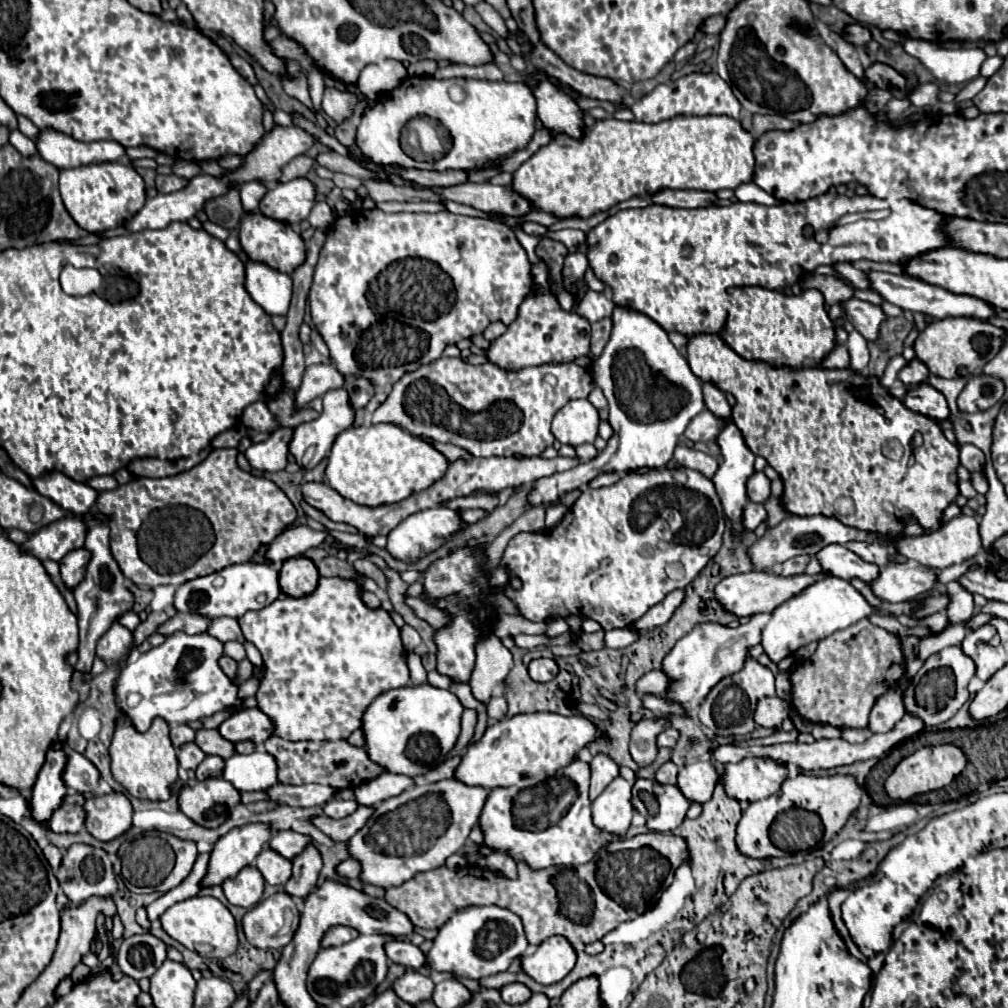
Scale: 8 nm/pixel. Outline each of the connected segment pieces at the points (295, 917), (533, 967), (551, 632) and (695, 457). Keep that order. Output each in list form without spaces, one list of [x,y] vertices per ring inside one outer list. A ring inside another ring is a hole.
[[[277,891],[243,917],[243,933],[253,947],[283,949],[299,927],[299,909],[291,895]]]
[[[549,937],[533,955],[521,957],[523,971],[541,985],[553,985],[561,981],[575,965],[575,951],[565,937]]]
[[[553,619],[553,621],[549,623],[547,637],[549,637],[549,639],[553,639],[553,637],[559,637],[559,635],[563,635],[563,633],[571,633],[569,625],[565,623],[565,619]]]
[[[677,445],[675,453],[673,453],[673,459],[683,467],[689,467],[689,469],[695,469],[695,471],[703,473],[709,479],[713,477],[713,473],[717,471],[717,465],[719,465],[717,459],[713,459],[711,455],[689,449],[689,447],[683,447],[683,445]]]

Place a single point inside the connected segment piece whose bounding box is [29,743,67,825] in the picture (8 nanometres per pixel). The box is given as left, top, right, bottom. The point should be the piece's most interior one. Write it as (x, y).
(47, 794)

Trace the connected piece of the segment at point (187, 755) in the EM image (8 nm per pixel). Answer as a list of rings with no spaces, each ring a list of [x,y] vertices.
[[[185,743],[185,747],[177,749],[177,761],[183,769],[197,769],[197,765],[205,759],[205,753],[195,743]]]

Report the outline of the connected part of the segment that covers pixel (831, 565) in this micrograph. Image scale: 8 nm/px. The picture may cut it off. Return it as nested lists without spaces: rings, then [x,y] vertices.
[[[827,545],[817,553],[817,559],[827,573],[841,579],[857,577],[861,581],[871,583],[881,573],[879,567],[873,567],[873,563],[865,563],[843,545]]]

